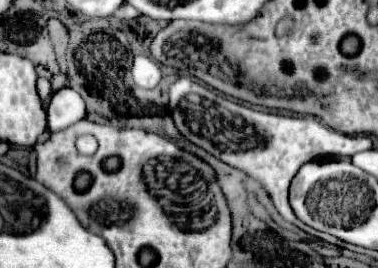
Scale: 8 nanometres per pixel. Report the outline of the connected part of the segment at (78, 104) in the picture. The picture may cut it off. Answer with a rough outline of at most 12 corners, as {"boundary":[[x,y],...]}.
{"boundary":[[61,88],[47,106],[49,130],[65,130],[87,116],[85,100]]}

